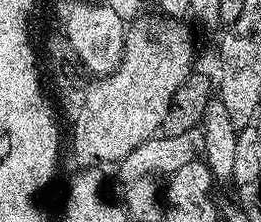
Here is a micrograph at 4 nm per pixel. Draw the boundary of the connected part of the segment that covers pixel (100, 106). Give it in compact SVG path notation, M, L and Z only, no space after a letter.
M171 20L168 26L163 26L155 34L155 42L151 39L151 34L143 26L132 25L130 29L126 31L126 38L124 40L124 52L121 56L120 66L107 77L100 77L98 80L92 81L93 84L87 90L87 95L83 98L83 107L79 110L79 115L75 118L75 158L80 163L78 164L83 168L91 168L96 164L95 162L111 162L111 164L117 164L125 156L129 156L129 152L133 152L133 148L137 148L141 144L145 144L145 140L156 137L160 133L163 121L165 120L165 112L169 112L169 104L173 100L173 92L177 92L177 88L181 88L181 84L190 74L193 73L193 66L191 61L195 58L195 46L191 43L191 34L183 26L178 26L178 21Z

